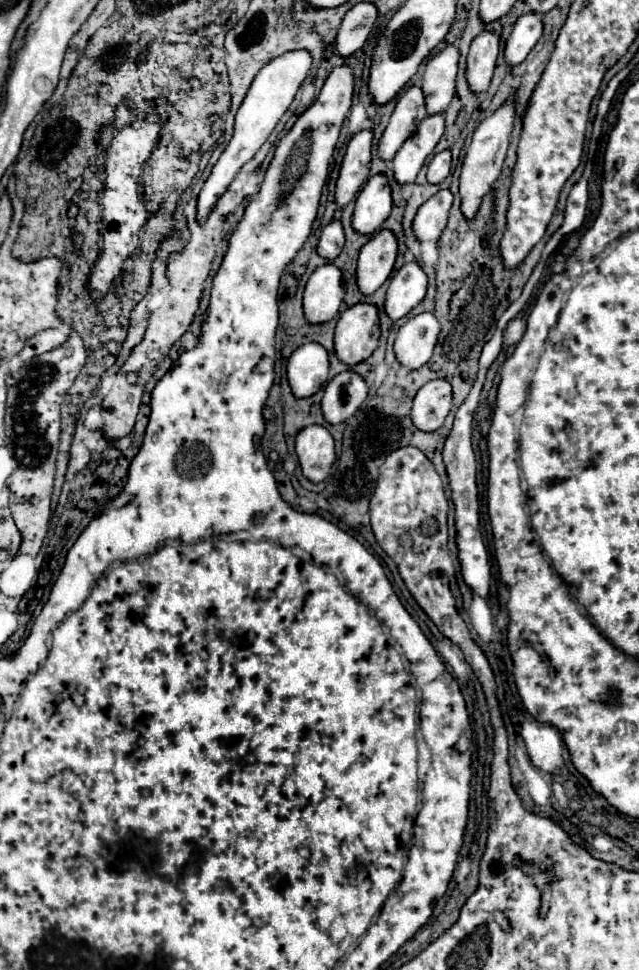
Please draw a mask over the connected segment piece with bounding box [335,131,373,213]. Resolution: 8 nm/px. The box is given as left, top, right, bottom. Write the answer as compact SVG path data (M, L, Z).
M359 131L347 145L335 187L337 213L341 213L341 209L355 199L355 195L369 179L371 143L373 143L373 131Z

